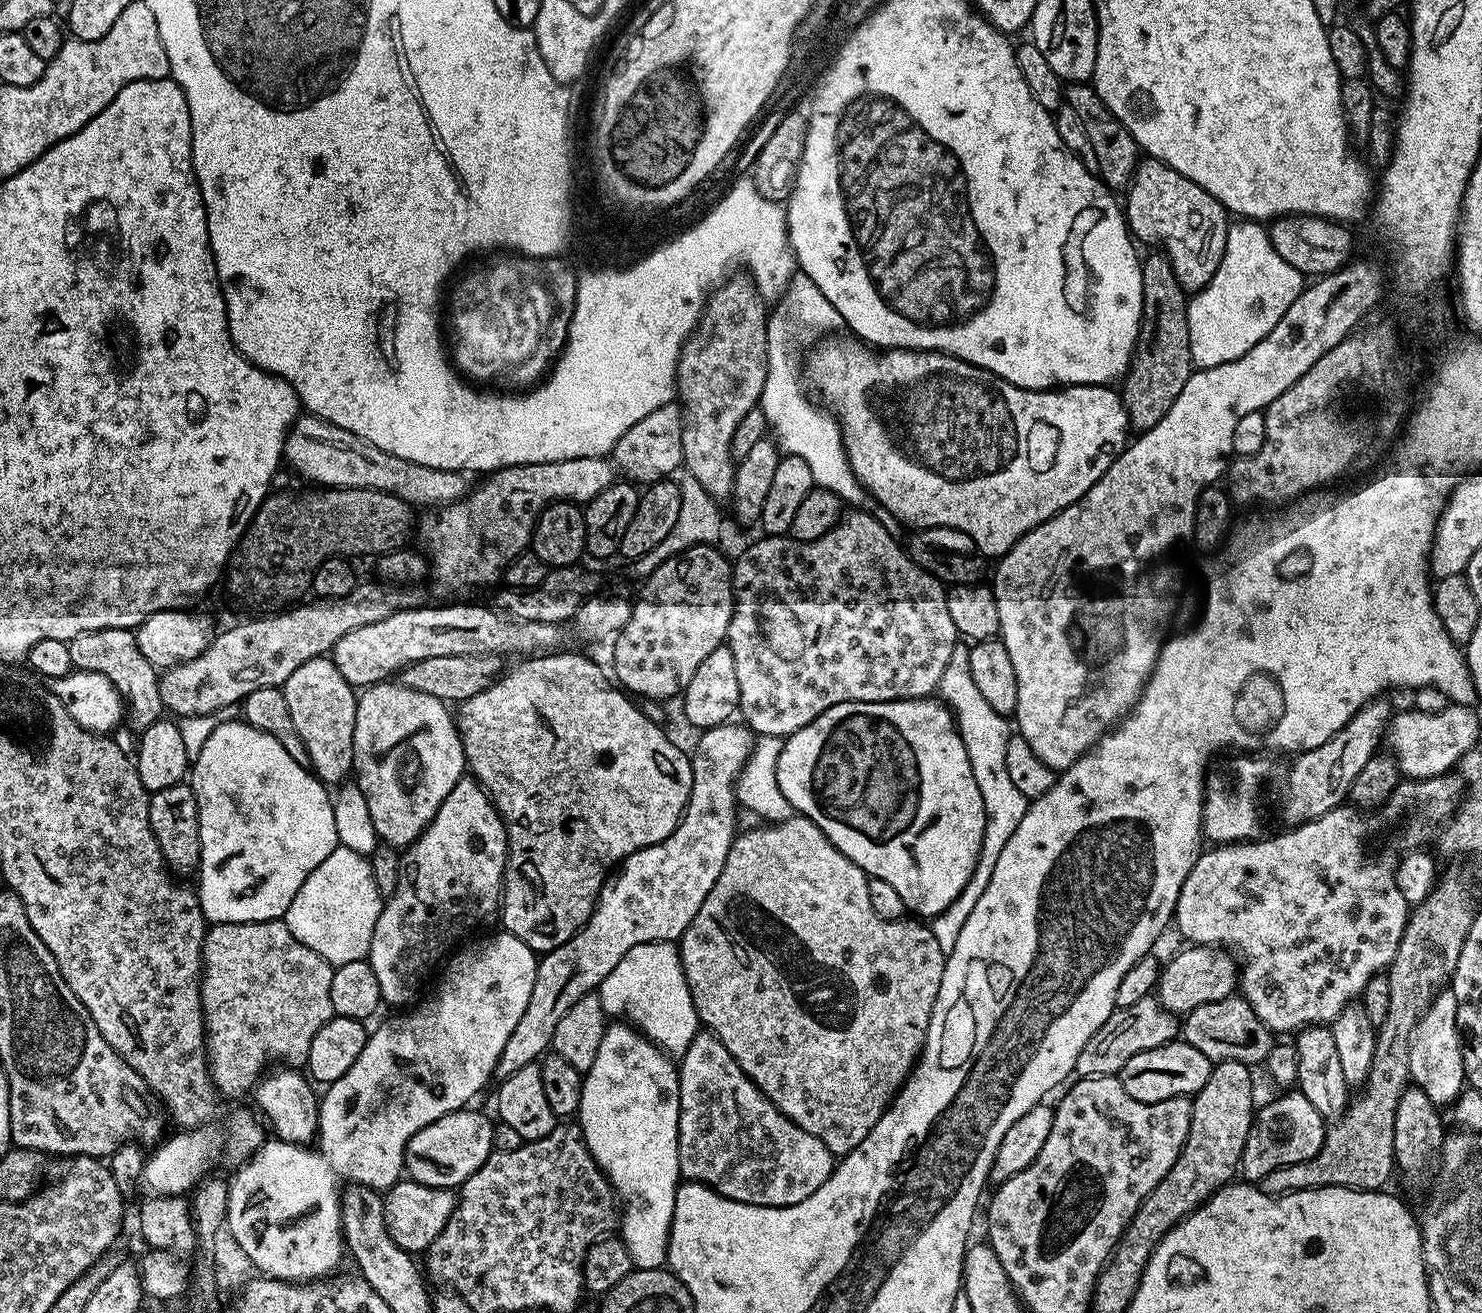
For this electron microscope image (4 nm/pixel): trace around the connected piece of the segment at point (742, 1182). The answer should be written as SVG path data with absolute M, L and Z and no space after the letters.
M701 1030L678 1060L680 1074L680 1175L685 1181L705 1184L734 1202L754 1206L790 1206L810 1198L834 1167L832 1151L814 1134L806 1134L766 1098L764 1091L734 1062L715 1034Z

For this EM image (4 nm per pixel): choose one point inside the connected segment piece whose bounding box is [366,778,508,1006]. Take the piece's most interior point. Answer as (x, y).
(450, 879)

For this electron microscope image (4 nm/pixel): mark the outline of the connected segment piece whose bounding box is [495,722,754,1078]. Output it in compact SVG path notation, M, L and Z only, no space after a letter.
M729 722L727 724L719 724L713 728L703 729L699 736L700 741L697 742L696 749L691 749L690 752L690 759L692 761L692 789L690 790L688 807L684 809L684 814L680 817L678 826L662 842L651 844L645 848L639 848L638 851L623 857L618 867L613 871L617 872L613 876L611 873L605 879L602 887L600 887L600 898L596 901L596 908L590 914L590 918L586 921L583 928L579 932L574 933L562 946L558 946L552 952L543 953L539 957L536 966L536 977L534 978L534 990L530 990L530 1002L526 1002L526 1014L522 1014L522 1018L518 1018L518 1026L514 1026L514 1034L510 1034L510 1038L506 1038L506 1044L502 1046L502 1054L496 1063L495 1075L497 1077L509 1076L514 1074L514 1070L522 1070L522 1066L537 1063L549 1051L554 1038L554 1030L558 1026L558 1022L562 1022L562 1017L566 1015L566 1010L570 1010L570 1006L574 1006L574 1002L578 1002L578 998L582 998L587 992L596 992L599 989L600 983L606 978L606 974L610 974L610 970L614 970L614 966L618 966L618 962L622 962L622 958L627 952L634 950L634 946L642 946L646 942L658 942L659 940L679 941L680 936L686 930L686 926L690 926L690 922L694 922L694 914L698 914L698 910L702 907L702 902L706 902L706 894L710 894L710 889L714 887L714 882L718 882L718 874L722 874L722 866L726 866L726 854L730 854L732 841L738 835L737 777L743 770L748 756L752 754L754 733L751 728L743 723Z

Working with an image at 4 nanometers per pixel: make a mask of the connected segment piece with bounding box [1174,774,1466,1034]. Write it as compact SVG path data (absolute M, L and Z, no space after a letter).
M1456 774L1431 776L1425 780L1405 779L1392 791L1390 798L1386 798L1384 804L1379 804L1371 810L1361 810L1356 806L1331 808L1326 814L1307 820L1305 824L1289 827L1287 829L1289 832L1284 832L1281 836L1272 836L1269 840L1260 838L1255 842L1237 842L1209 847L1209 852L1207 849L1197 856L1190 874L1186 874L1186 882L1182 882L1174 913L1174 928L1188 939L1185 941L1189 945L1215 946L1235 953L1240 963L1239 991L1246 1003L1254 1010L1254 1014L1258 1014L1260 1021L1273 1034L1280 1034L1280 1032L1295 1034L1301 1028L1331 1025L1347 1004L1363 997L1364 987L1368 985L1370 978L1381 975L1391 964L1394 954L1398 954L1398 946L1402 942L1402 934L1406 930L1410 915L1408 900L1402 898L1402 890L1398 890L1396 881L1396 868L1400 865L1400 861L1407 853L1423 849L1424 843L1431 836L1433 839L1439 833L1440 829L1456 815L1456 809L1460 807L1465 795L1465 781Z

